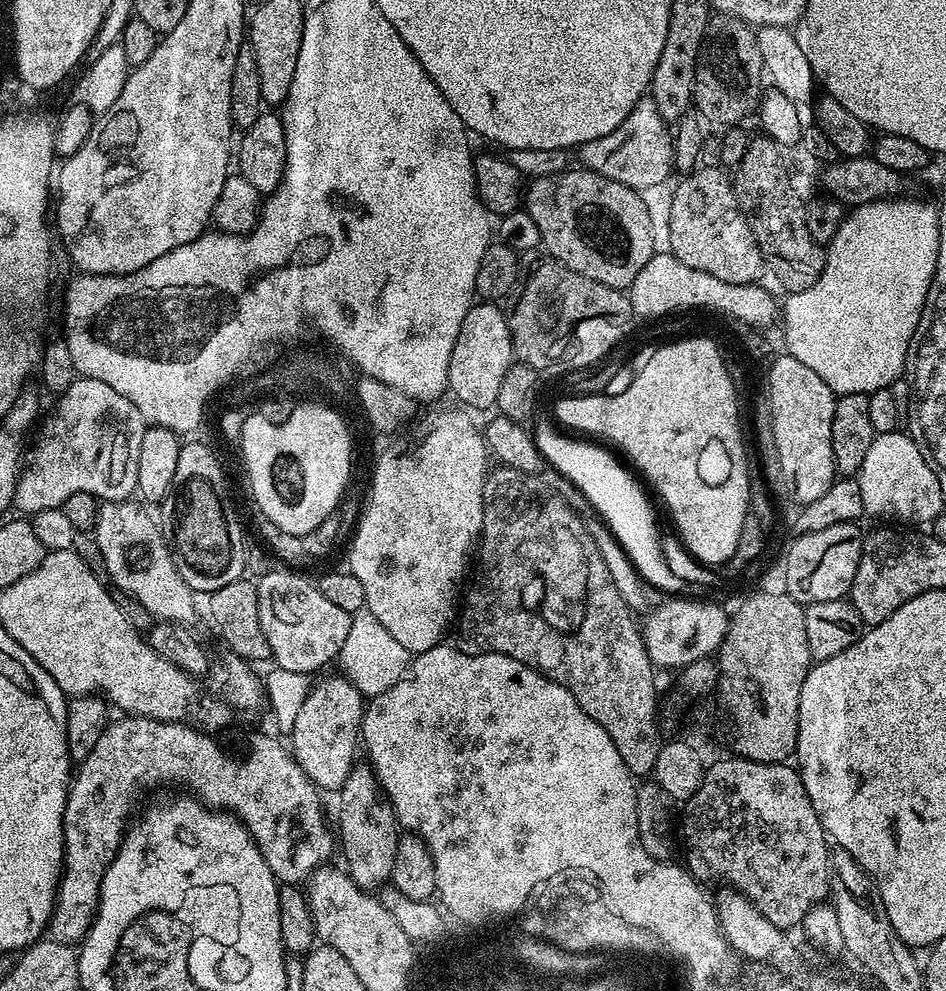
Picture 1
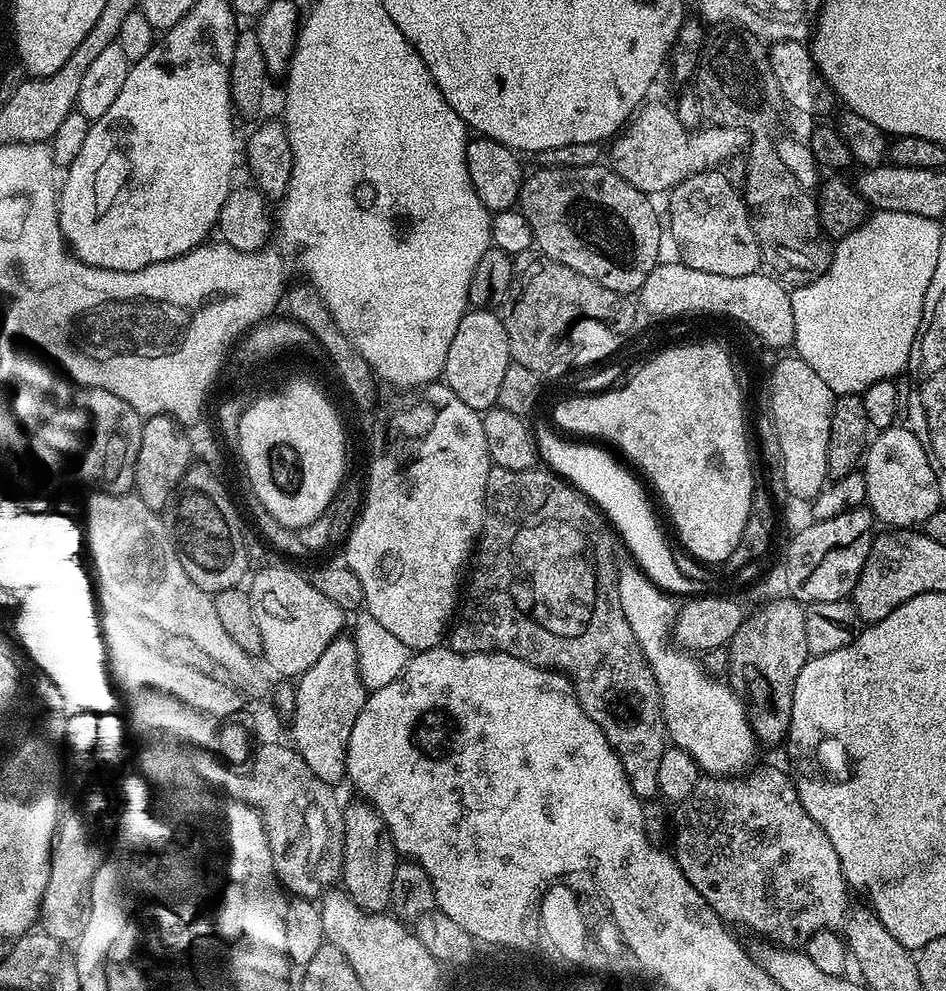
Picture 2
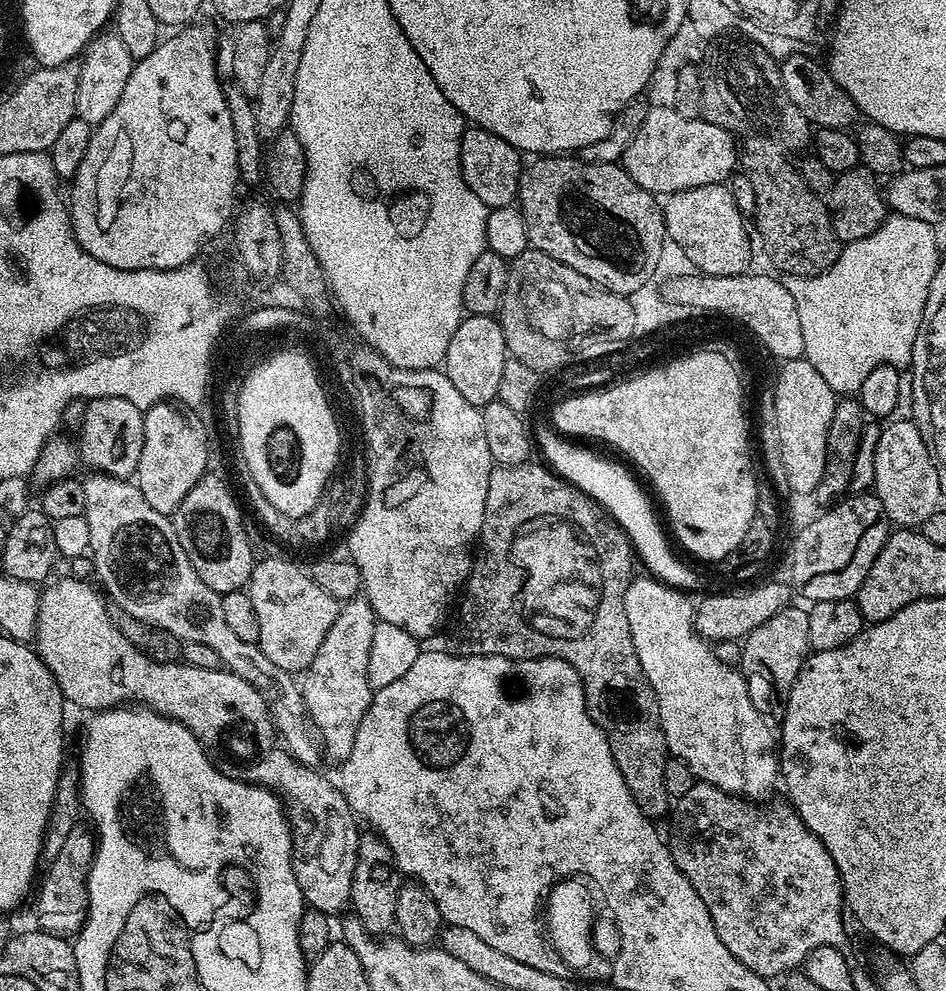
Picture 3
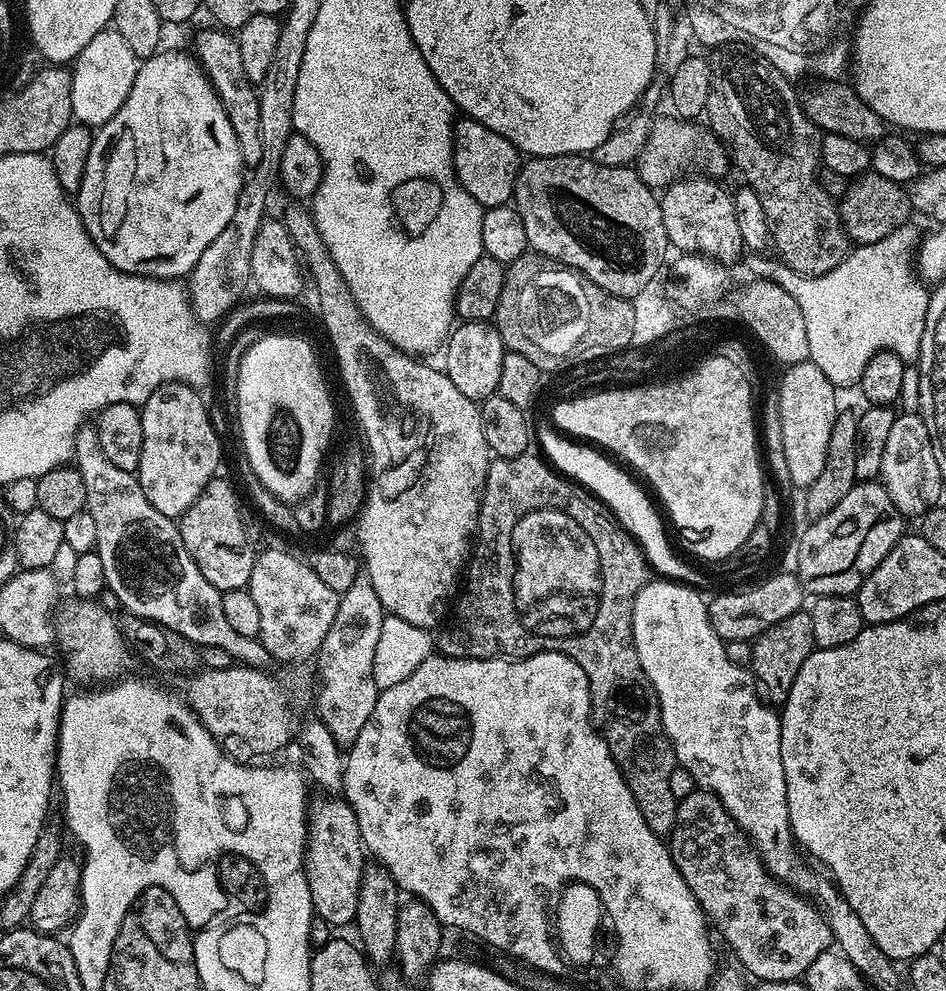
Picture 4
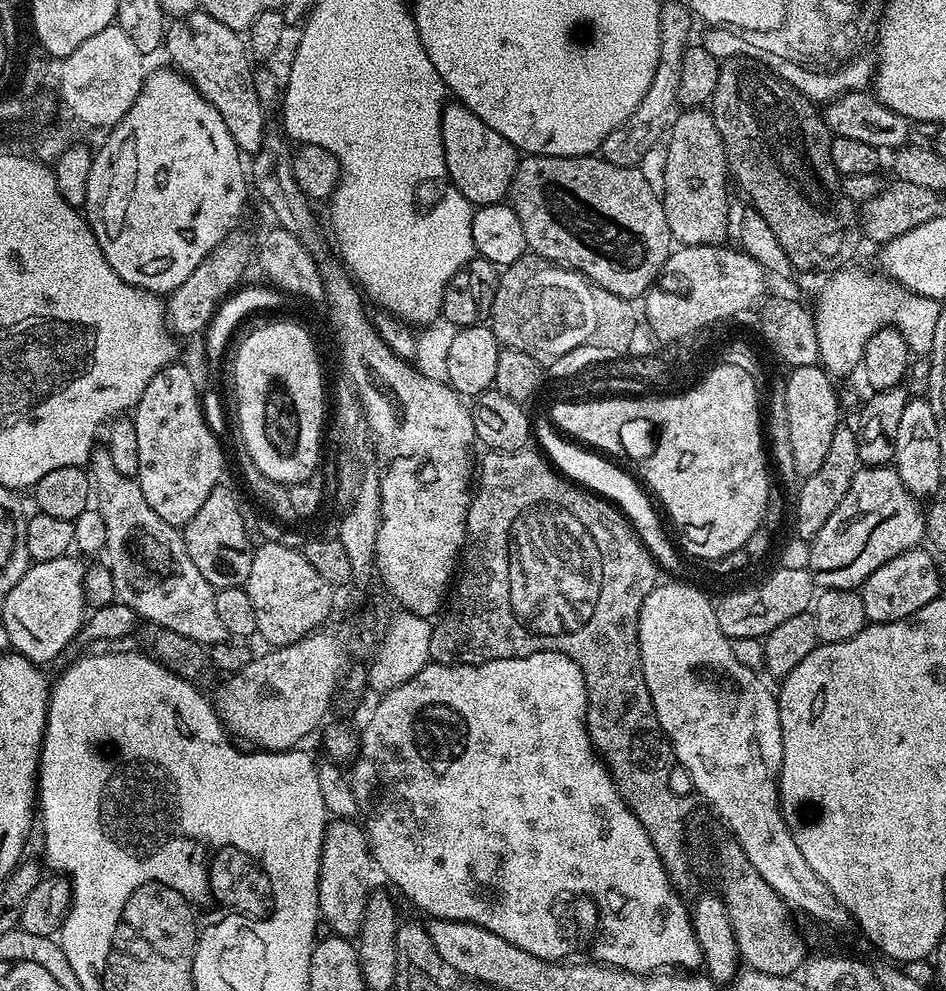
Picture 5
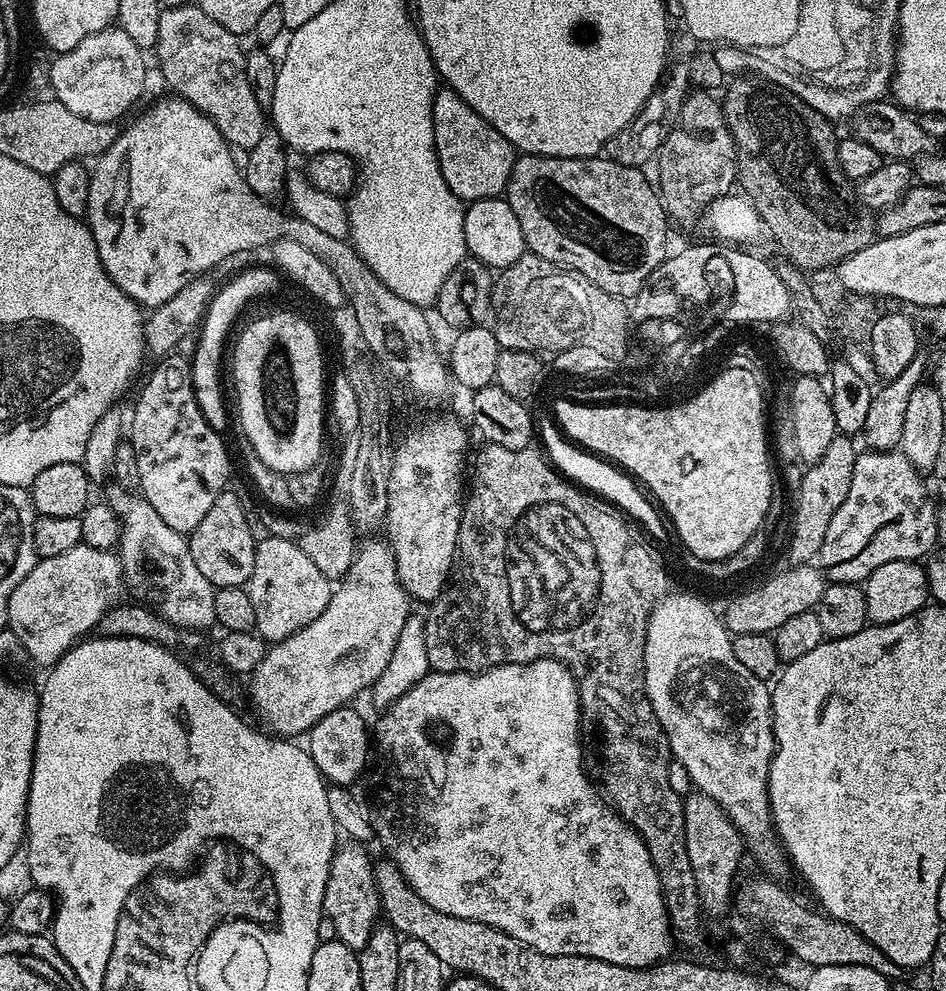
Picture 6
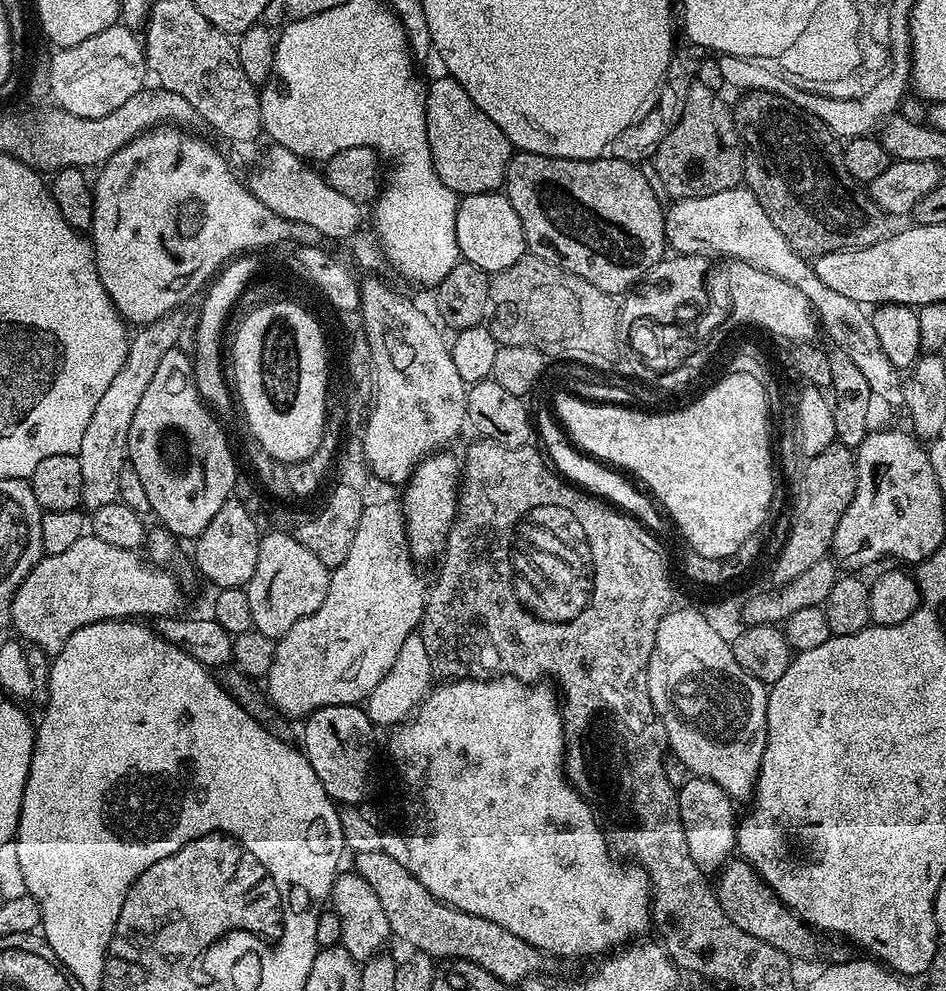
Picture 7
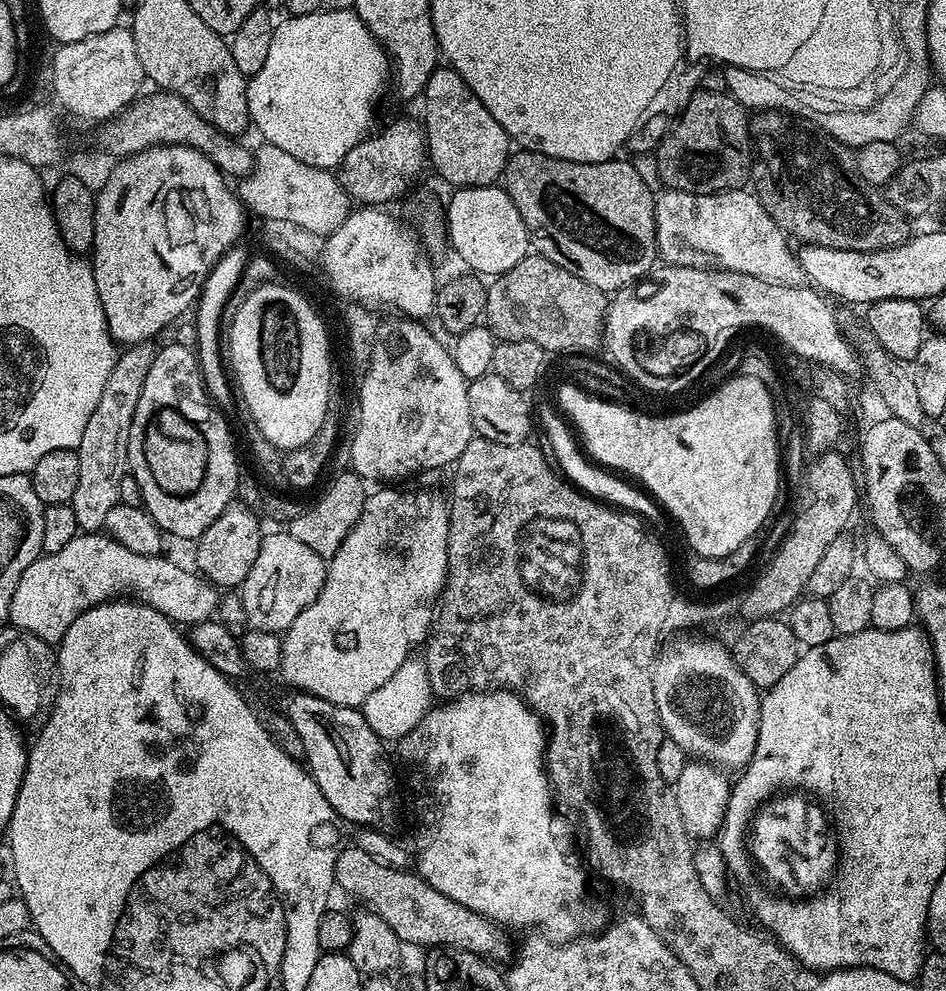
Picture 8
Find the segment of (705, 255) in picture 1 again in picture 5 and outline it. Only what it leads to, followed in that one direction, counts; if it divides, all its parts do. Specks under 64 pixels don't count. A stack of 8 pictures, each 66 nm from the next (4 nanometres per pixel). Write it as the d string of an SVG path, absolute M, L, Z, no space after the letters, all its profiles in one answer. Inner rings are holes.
M702 130L697 136L678 137L668 148L668 157L664 160L662 199L673 241L681 245L724 244L729 239L730 180L724 175L724 164L721 163L722 147L716 135Z

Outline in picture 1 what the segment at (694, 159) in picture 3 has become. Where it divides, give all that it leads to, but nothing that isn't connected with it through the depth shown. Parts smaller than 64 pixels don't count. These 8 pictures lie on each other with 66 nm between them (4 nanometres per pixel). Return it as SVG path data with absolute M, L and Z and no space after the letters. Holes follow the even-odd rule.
M645 94L634 110L623 119L622 125L602 138L581 145L578 150L581 165L603 177L613 178L639 192L660 185L673 171L672 137L669 125L658 114L657 103Z

